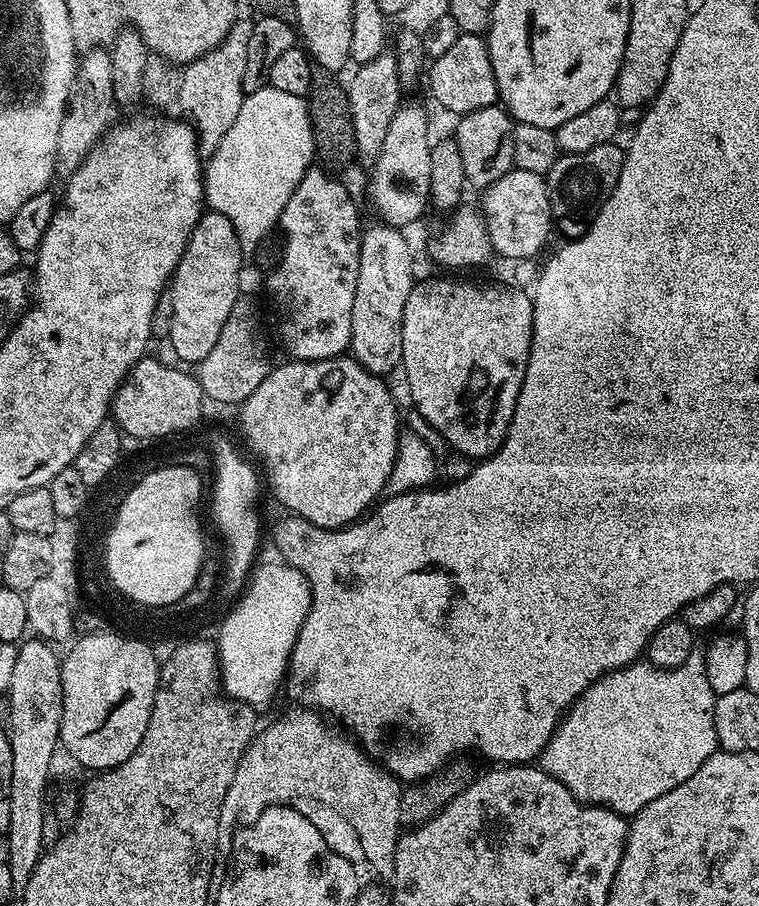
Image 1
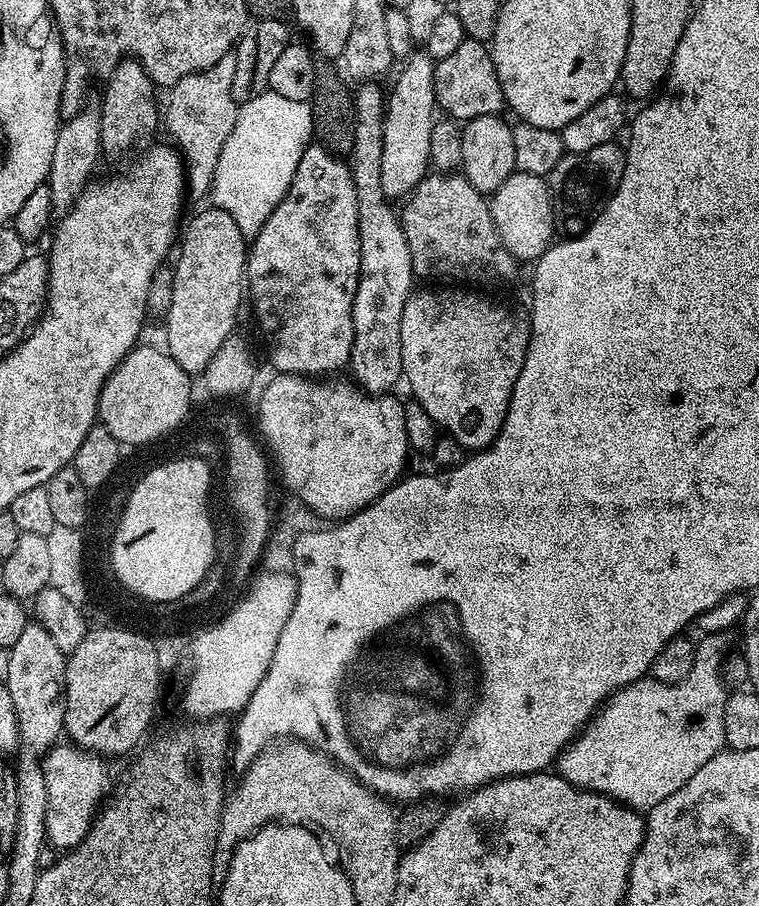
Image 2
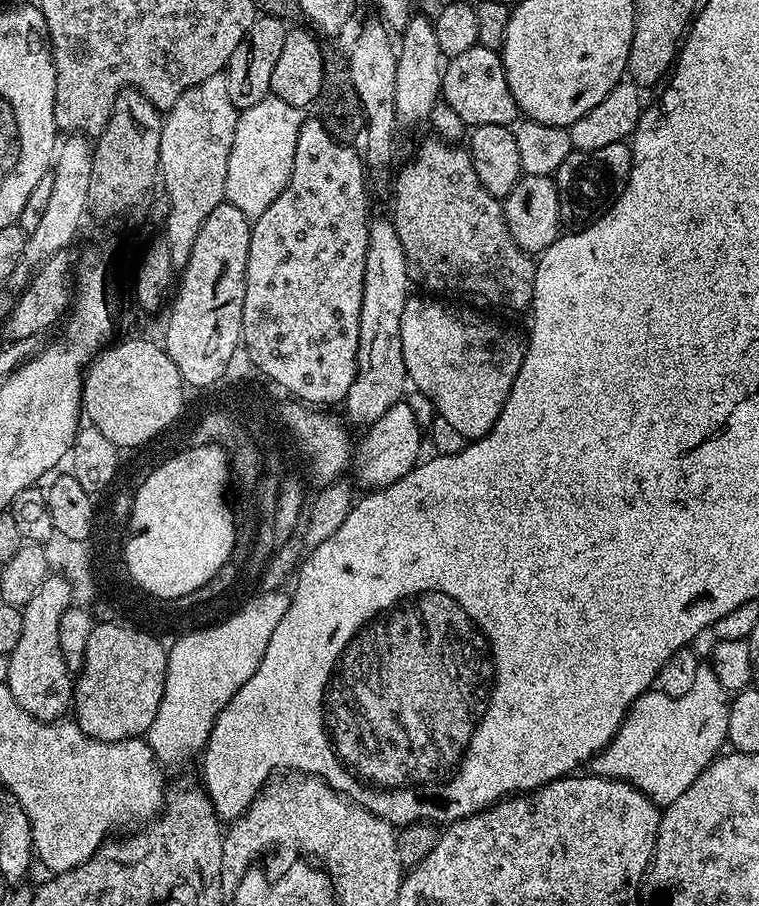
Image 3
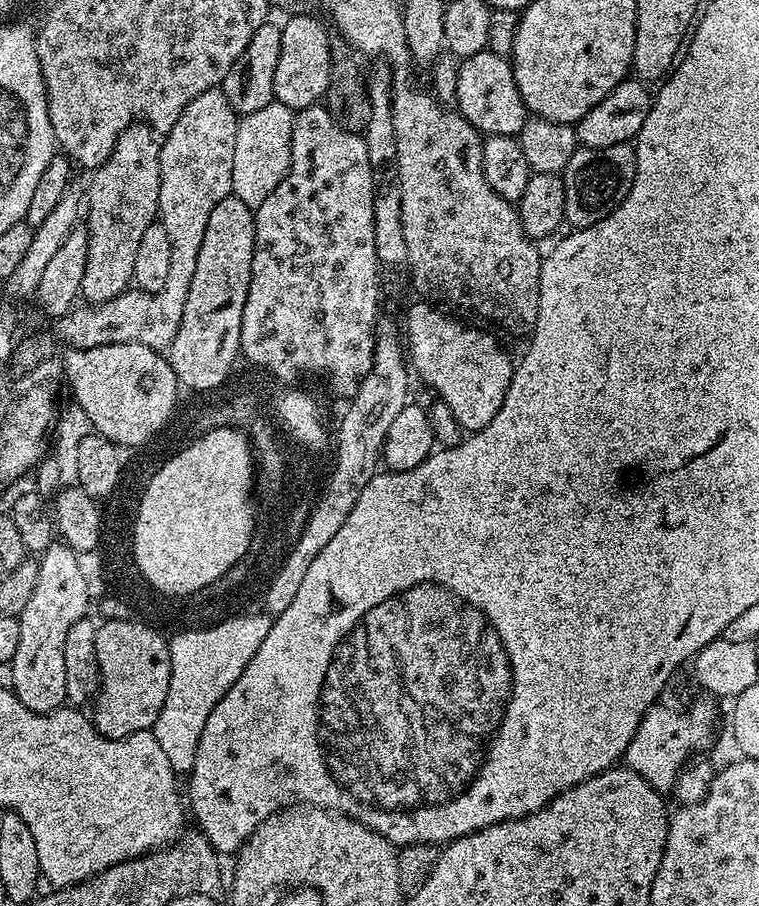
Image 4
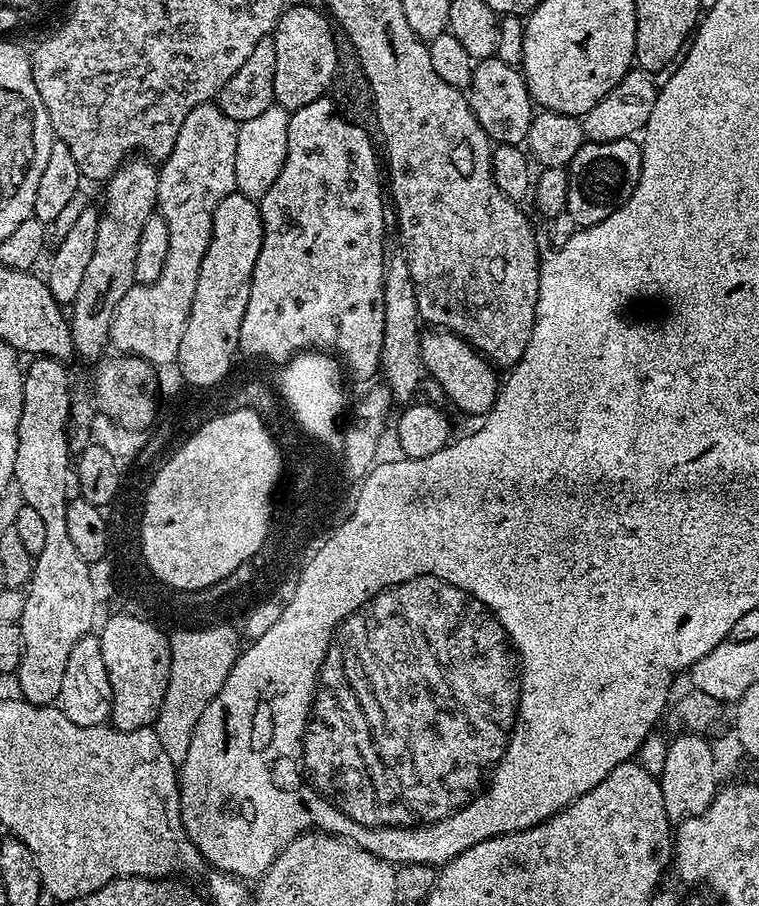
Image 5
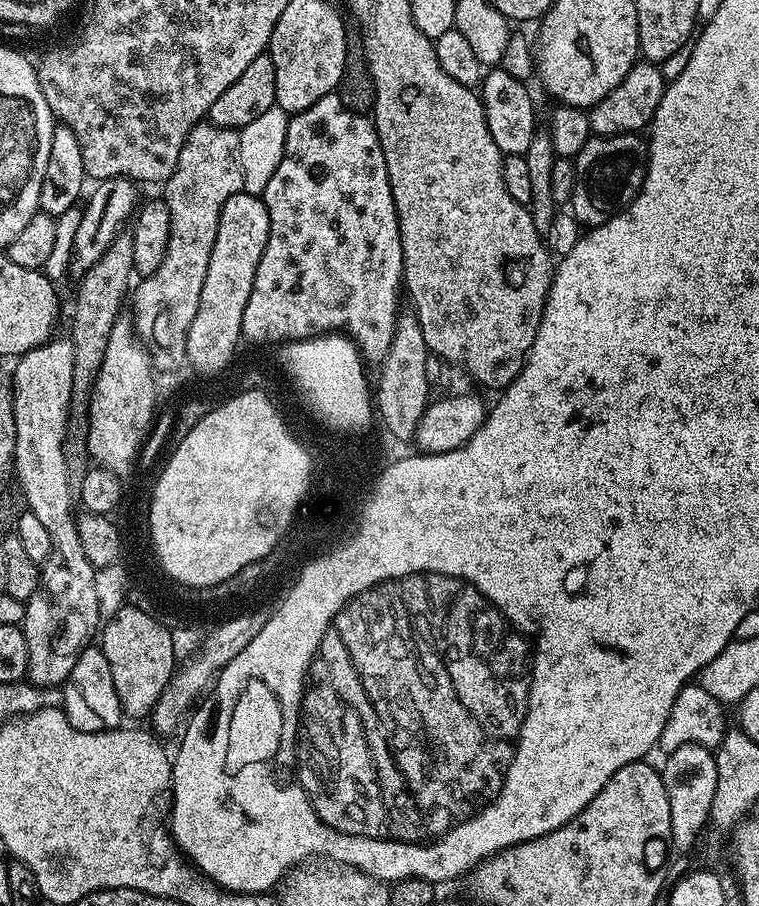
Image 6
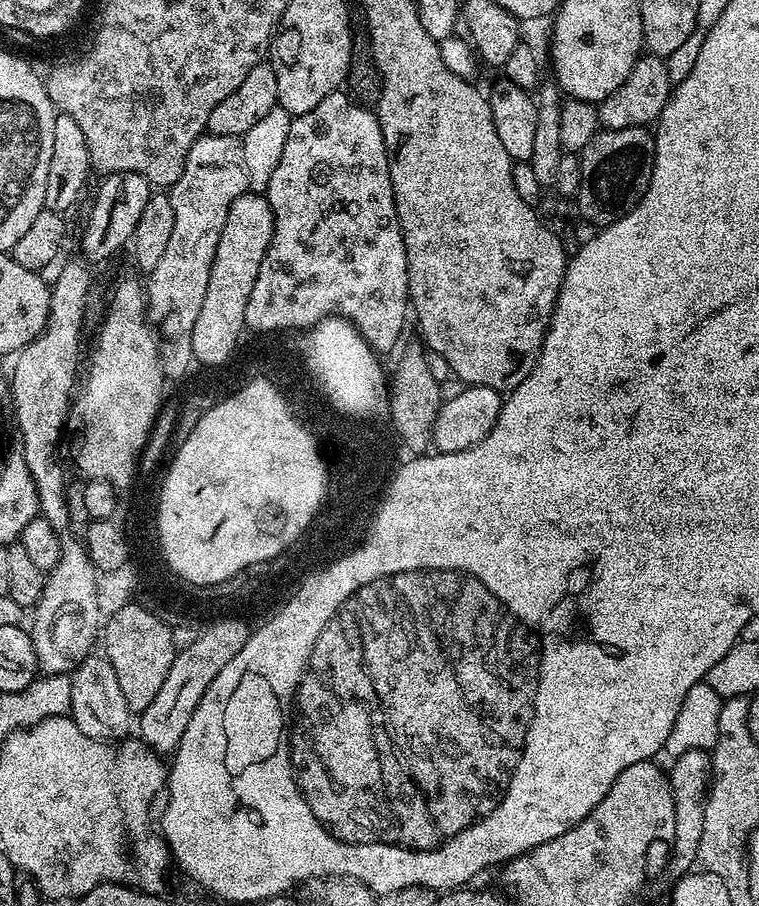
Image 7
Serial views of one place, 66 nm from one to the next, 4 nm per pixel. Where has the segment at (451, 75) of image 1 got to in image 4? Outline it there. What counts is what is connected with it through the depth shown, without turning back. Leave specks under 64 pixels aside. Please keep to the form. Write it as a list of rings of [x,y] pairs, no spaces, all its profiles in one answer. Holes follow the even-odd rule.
[[[485,50],[473,56],[463,57],[459,64],[460,69],[454,77],[455,111],[464,116],[466,122],[470,122],[470,126],[474,126],[477,132],[484,136],[519,137],[522,126],[530,118],[530,113],[524,107],[522,94],[518,94],[509,57]]]

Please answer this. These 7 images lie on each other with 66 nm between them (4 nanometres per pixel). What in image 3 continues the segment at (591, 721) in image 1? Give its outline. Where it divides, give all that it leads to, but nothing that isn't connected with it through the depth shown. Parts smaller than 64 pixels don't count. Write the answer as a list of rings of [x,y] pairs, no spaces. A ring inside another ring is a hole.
[[[700,666],[694,686],[681,697],[649,690],[634,701],[614,738],[593,756],[590,768],[595,775],[627,780],[658,806],[667,806],[686,794],[690,786],[721,755],[728,739],[730,692],[718,680],[711,666]]]

